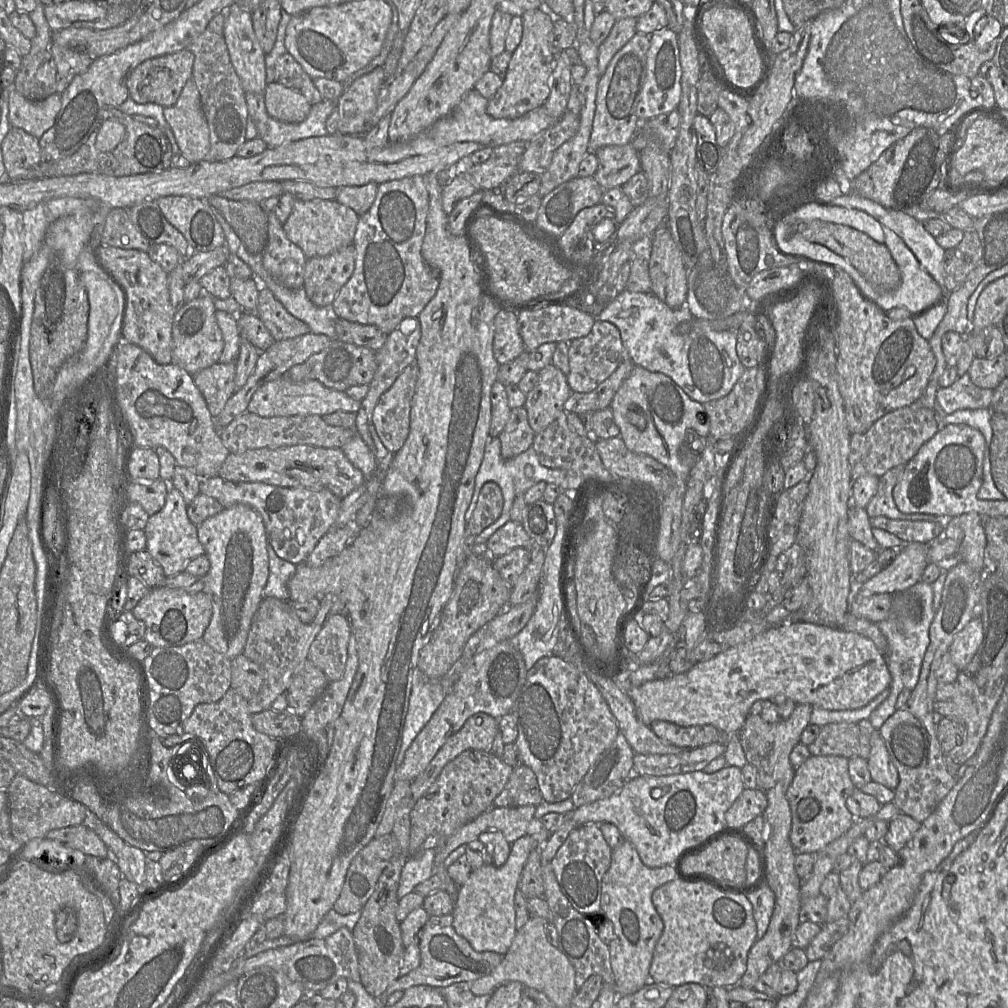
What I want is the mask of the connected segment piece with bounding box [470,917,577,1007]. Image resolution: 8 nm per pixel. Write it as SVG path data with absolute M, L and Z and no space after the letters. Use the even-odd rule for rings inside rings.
M531 917L519 930L501 963L488 975L470 984L472 993L482 996L493 993L499 986L510 982L521 982L527 988L543 992L558 1007L568 1007L577 988L575 969L566 955L547 939L548 921L541 917Z

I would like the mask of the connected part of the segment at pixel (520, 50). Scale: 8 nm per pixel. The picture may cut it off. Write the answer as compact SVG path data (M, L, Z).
M546 9L526 11L522 16L523 34L511 60L503 83L488 100L487 113L495 119L516 119L544 105L550 94L550 79L554 70L555 53L550 46L554 16Z

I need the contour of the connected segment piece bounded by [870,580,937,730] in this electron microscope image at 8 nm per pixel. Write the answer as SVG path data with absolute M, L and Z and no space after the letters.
M920 580L904 592L917 595L921 600L923 611L920 617L889 617L887 620L876 623L888 641L884 656L892 678L889 696L870 714L871 724L878 730L897 710L895 705L900 692L904 688L913 690L918 683L922 662L930 643L930 625L937 610L933 607L933 587L931 584Z

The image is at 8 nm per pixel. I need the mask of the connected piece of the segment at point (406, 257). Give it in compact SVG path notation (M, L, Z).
M421 175L391 180L378 185L370 209L359 217L354 236L355 267L348 282L340 289L332 305L338 318L370 324L385 334L398 328L405 318L416 318L434 297L439 285L439 273L429 266L421 254L429 210L429 193Z

